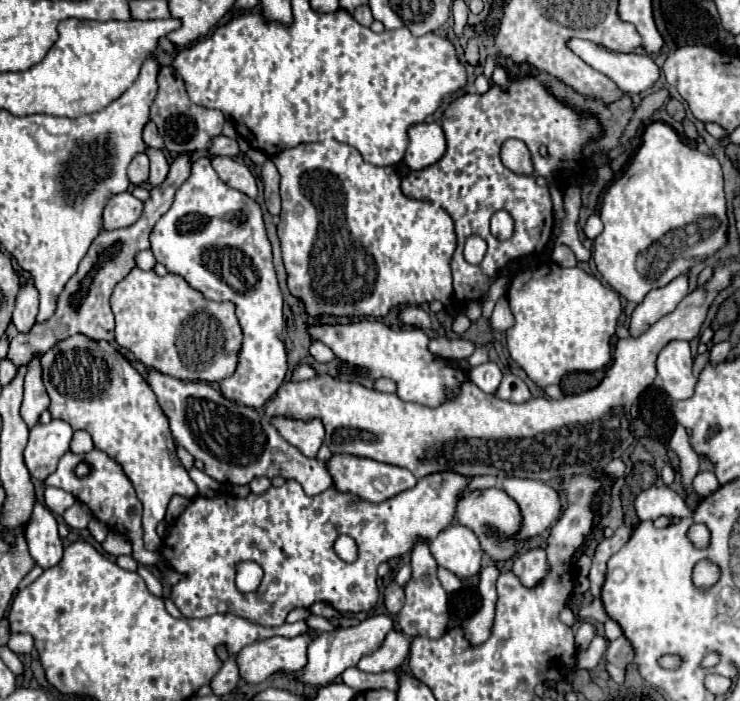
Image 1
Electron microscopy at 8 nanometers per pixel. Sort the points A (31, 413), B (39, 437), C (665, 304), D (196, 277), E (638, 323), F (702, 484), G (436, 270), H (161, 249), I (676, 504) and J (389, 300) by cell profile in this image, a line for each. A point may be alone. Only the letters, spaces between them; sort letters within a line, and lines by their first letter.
A
B
C E
D H
F
G J
I

